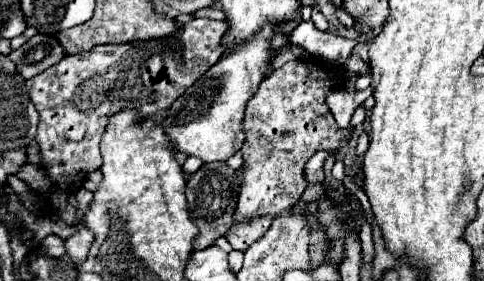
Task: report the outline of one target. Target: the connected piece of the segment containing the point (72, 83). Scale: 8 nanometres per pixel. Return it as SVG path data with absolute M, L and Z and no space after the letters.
M195 18L183 24L181 30L175 32L171 38L119 46L95 46L89 52L63 56L61 62L27 80L29 96L39 112L37 144L41 146L43 168L55 182L55 188L61 192L79 190L85 174L91 174L101 166L99 140L107 128L111 114L123 108L133 108L139 112L139 116L151 116L159 110L167 110L195 80L199 80L223 56L223 32L227 32L227 22Z

